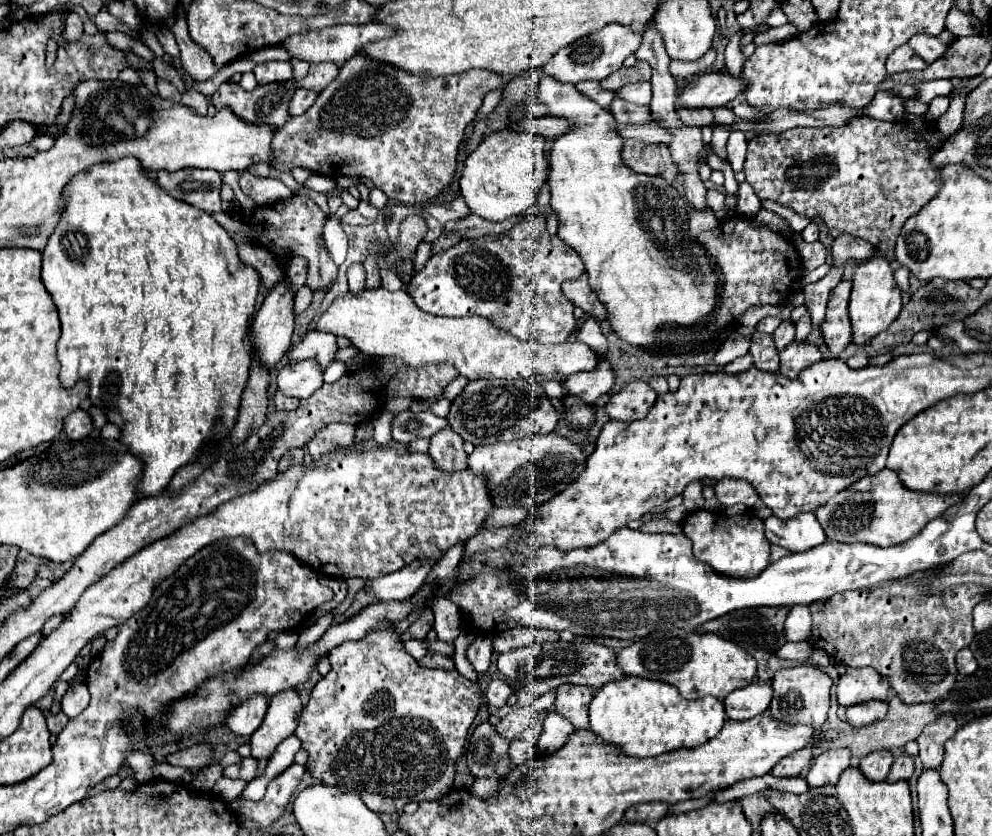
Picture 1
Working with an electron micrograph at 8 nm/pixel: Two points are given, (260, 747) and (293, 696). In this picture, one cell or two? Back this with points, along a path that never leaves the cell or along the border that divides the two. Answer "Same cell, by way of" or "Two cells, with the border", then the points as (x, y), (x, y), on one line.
Same cell, by way of (282, 723)

